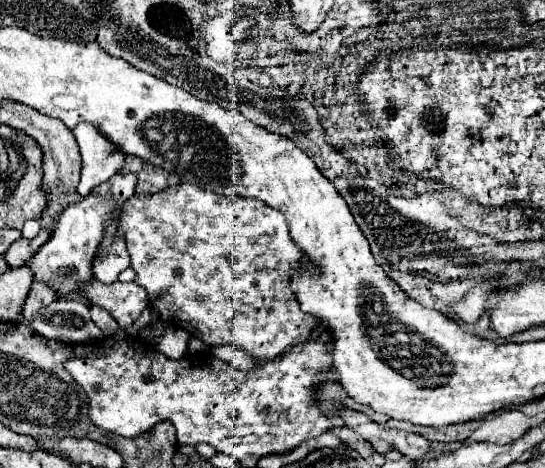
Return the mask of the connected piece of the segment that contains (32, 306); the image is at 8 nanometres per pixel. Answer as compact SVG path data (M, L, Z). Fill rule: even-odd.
M32 283L32 289L28 293L28 299L26 299L26 305L22 311L24 323L28 325L28 319L36 319L36 311L42 311L52 301L56 301L56 295L52 289L48 289L42 283Z

